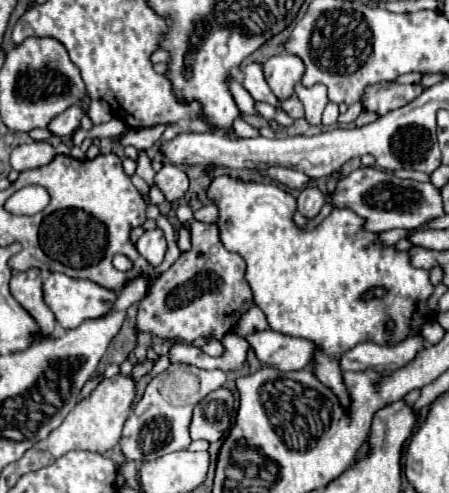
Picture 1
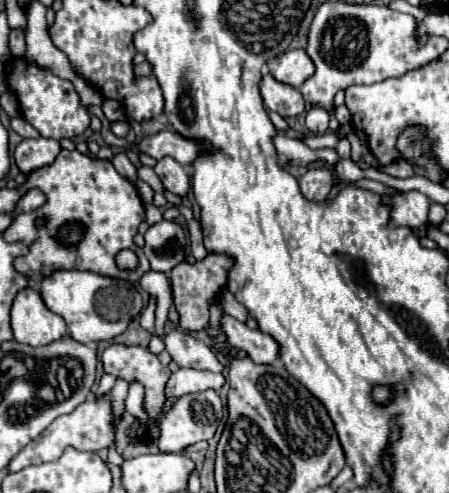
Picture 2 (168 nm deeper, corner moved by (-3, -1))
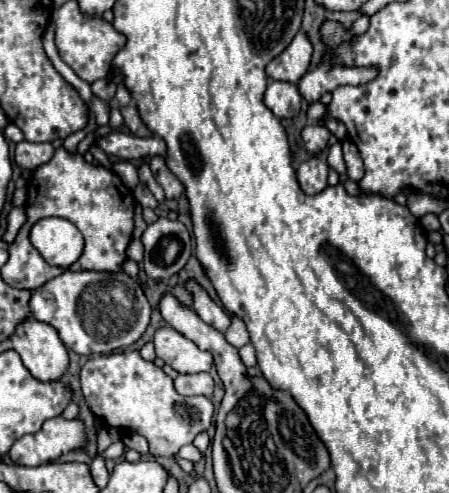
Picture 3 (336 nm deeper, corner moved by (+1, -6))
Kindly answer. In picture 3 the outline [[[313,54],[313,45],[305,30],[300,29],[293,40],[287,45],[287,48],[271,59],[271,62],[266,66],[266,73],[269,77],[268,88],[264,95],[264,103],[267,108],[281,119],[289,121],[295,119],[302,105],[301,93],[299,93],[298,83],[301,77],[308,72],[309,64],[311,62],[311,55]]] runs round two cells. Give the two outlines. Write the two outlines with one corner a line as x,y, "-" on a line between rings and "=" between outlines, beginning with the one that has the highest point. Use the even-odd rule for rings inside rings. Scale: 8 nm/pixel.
300,29
287,48
267,64
266,73
269,80
298,84
301,77
308,72
312,54
312,42
307,32
=
269,80
264,103
280,120
295,119
301,110
302,100
296,83

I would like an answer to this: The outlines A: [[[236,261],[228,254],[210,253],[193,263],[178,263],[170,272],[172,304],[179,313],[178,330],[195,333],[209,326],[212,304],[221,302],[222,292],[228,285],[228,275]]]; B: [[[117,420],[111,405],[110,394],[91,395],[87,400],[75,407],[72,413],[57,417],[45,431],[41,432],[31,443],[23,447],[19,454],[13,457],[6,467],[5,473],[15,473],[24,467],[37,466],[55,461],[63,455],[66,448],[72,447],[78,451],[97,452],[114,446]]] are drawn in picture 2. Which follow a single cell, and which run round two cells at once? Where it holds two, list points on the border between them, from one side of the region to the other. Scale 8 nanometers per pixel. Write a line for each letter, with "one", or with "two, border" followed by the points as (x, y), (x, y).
A: one
B: one

